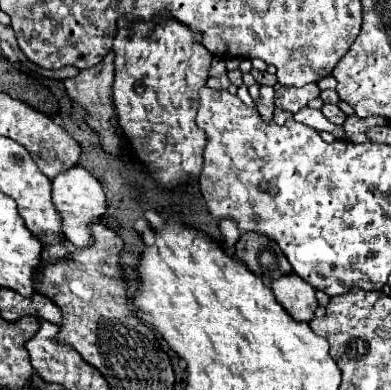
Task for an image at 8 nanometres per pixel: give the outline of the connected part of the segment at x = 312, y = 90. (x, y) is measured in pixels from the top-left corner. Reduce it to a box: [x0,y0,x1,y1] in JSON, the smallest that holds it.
[276,84,320,114]

